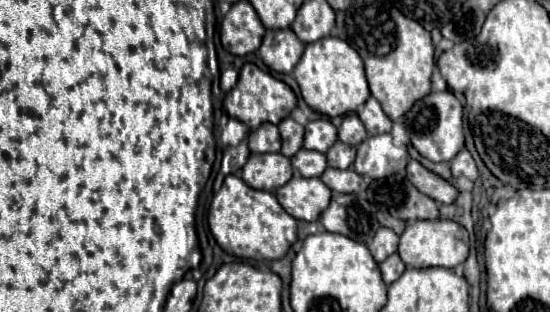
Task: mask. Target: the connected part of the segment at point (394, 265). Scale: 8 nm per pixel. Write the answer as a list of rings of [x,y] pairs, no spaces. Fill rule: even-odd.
[[[391,254],[391,256],[389,256],[387,260],[383,260],[379,266],[381,266],[383,280],[385,280],[387,284],[395,282],[395,278],[399,278],[399,274],[403,274],[403,270],[405,270],[405,264],[403,264],[403,260],[399,258],[399,254]]]

